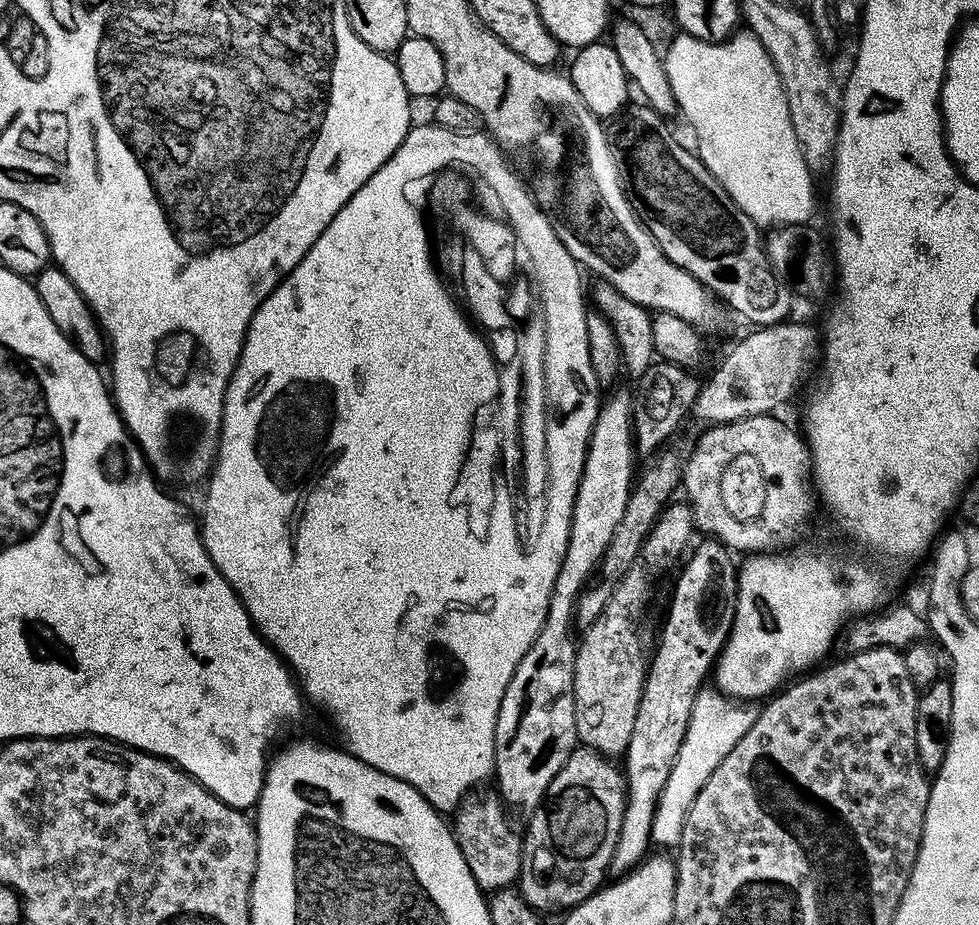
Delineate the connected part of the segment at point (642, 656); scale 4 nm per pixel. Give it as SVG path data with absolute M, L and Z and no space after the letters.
M633 566L616 585L612 597L606 602L602 614L598 614L591 626L583 629L576 646L574 662L574 726L576 739L581 745L605 758L616 758L625 753L630 742L634 718L637 717L639 699L642 698L644 680L647 678L649 653L644 653L644 636L640 633L640 623L644 620L644 610L652 596L652 580L641 566Z

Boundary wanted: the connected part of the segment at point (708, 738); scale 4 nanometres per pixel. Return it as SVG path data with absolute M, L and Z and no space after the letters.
M704 684L694 698L690 720L680 750L670 770L663 790L658 798L651 830L651 841L659 845L661 840L681 842L682 826L685 825L686 814L693 805L694 798L709 781L710 775L721 765L726 755L734 750L746 736L746 731L754 726L760 716L761 707L753 701L738 701L726 696L718 688Z

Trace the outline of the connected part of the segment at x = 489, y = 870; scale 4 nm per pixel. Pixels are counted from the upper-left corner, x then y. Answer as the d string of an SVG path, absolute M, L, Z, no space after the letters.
M472 790L456 805L450 827L458 846L474 874L474 882L485 893L491 894L497 888L506 888L517 883L520 875L522 840L508 821L509 813L495 791Z

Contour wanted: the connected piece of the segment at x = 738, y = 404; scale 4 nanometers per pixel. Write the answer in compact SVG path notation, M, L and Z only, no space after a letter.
M781 322L757 327L749 336L744 336L724 357L720 365L707 377L712 383L712 398L716 398L716 406L720 410L726 408L726 414L730 414L731 420L741 420L747 416L766 416L777 411L779 404L784 404L791 398L796 390L796 383L804 376L804 371L812 364L812 359L817 359L821 349L821 341L818 332L808 324L792 324L793 322Z

